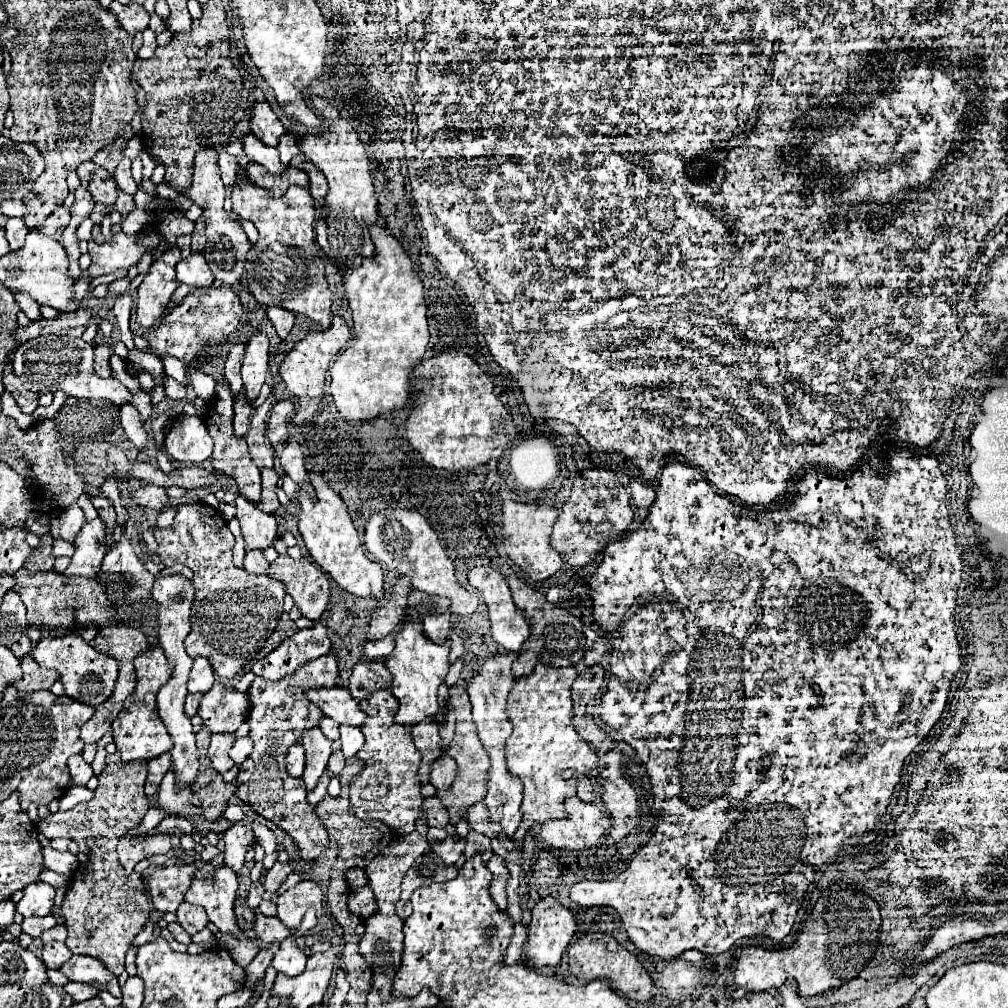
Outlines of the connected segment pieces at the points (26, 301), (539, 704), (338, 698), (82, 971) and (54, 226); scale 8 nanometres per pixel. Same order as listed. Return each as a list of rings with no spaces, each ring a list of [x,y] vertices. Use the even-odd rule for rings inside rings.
[[[15,294],[15,298],[19,308],[25,312],[25,316],[29,316],[31,320],[41,320],[41,310],[39,310],[41,306],[35,300],[31,300],[27,294]]]
[[[537,664],[529,676],[521,676],[511,688],[507,712],[513,722],[513,732],[505,744],[505,758],[507,770],[523,782],[523,822],[513,834],[515,842],[523,840],[525,832],[535,822],[563,818],[567,814],[565,800],[575,796],[579,780],[563,780],[563,770],[569,768],[575,772],[585,772],[585,776],[589,776],[589,772],[597,768],[599,756],[573,726],[571,684],[577,676],[579,674],[573,666],[553,668],[547,664]]]
[[[333,686],[333,688],[313,688],[307,698],[317,704],[325,716],[333,718],[339,724],[351,724],[361,726],[367,718],[367,714],[359,708],[357,700],[351,698],[347,688]]]
[[[73,956],[59,970],[69,980],[87,982],[87,984],[97,986],[99,990],[107,990],[113,996],[121,996],[121,988],[117,984],[117,978],[97,958],[91,958],[91,956]]]
[[[59,204],[59,206],[55,206],[55,210],[51,212],[51,216],[47,216],[45,226],[42,226],[39,230],[41,230],[43,234],[51,236],[53,240],[59,240],[61,234],[63,234],[63,230],[67,227],[67,222],[69,222],[69,210],[67,210],[63,204]]]

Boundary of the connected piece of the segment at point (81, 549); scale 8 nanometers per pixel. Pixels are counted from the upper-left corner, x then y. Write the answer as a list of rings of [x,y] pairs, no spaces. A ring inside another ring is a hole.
[[[95,518],[87,522],[79,534],[75,536],[75,554],[71,558],[71,564],[67,566],[65,574],[71,576],[85,576],[85,578],[97,578],[99,564],[107,552],[105,546],[105,522]]]

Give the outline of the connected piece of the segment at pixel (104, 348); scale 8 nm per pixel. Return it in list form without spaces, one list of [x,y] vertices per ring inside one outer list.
[[[107,344],[95,346],[95,372],[104,378],[111,376],[111,366],[109,366],[109,356],[112,355],[112,349]]]

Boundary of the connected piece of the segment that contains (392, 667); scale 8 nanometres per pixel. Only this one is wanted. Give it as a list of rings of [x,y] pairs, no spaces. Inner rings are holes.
[[[411,620],[403,626],[403,630],[395,638],[395,650],[385,660],[387,670],[393,674],[391,692],[399,700],[399,712],[395,714],[395,722],[399,724],[419,724],[423,718],[435,718],[439,712],[437,706],[437,688],[445,682],[449,670],[449,644],[435,644],[423,634],[423,624],[419,620]]]

